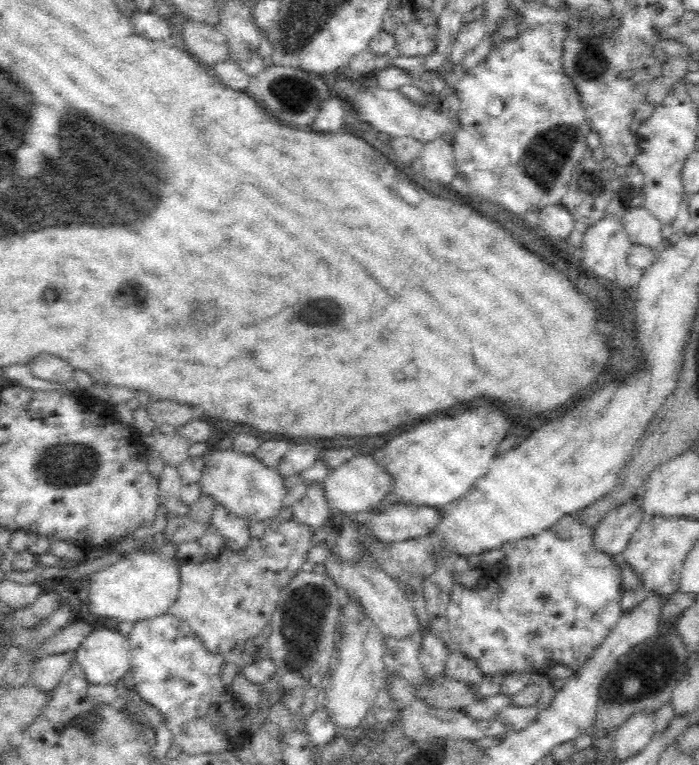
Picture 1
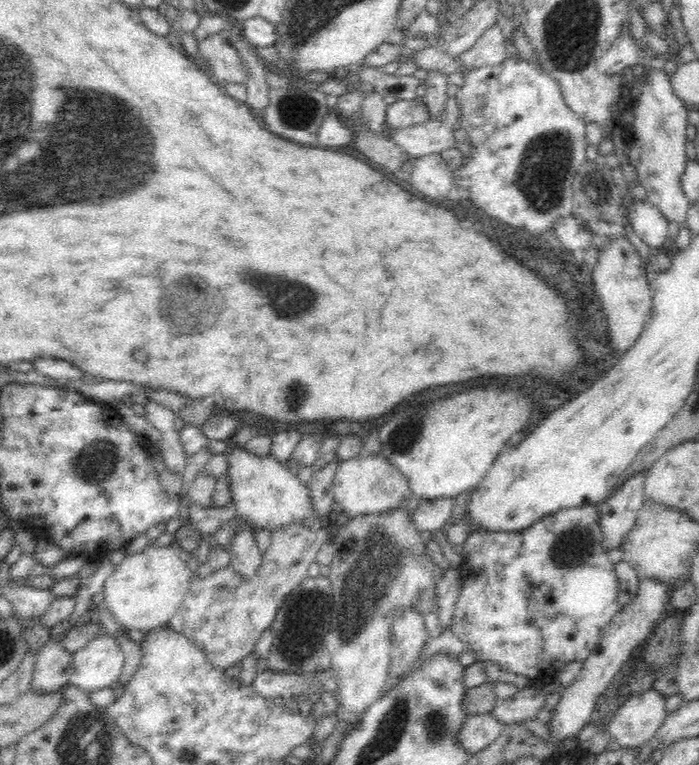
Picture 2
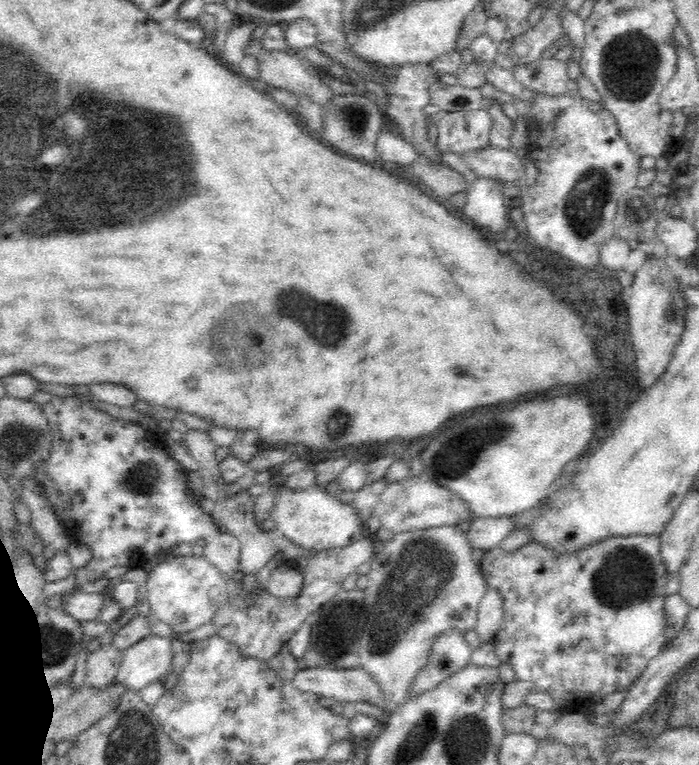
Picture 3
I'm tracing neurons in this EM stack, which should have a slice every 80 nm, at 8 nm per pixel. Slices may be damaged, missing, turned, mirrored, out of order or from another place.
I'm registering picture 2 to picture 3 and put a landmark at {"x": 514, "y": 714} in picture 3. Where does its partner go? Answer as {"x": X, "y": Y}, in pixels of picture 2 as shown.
{"x": 481, "y": 694}

